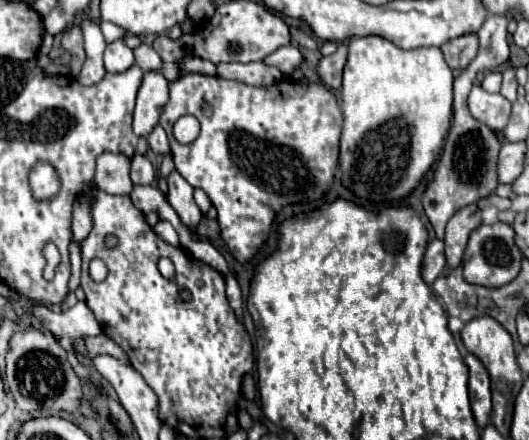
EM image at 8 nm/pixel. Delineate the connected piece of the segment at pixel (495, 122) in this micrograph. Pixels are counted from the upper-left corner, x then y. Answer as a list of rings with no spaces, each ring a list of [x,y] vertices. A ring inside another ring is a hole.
[[[475,83],[469,93],[469,111],[477,121],[499,133],[507,125],[511,103],[503,95],[487,93],[479,83]]]

